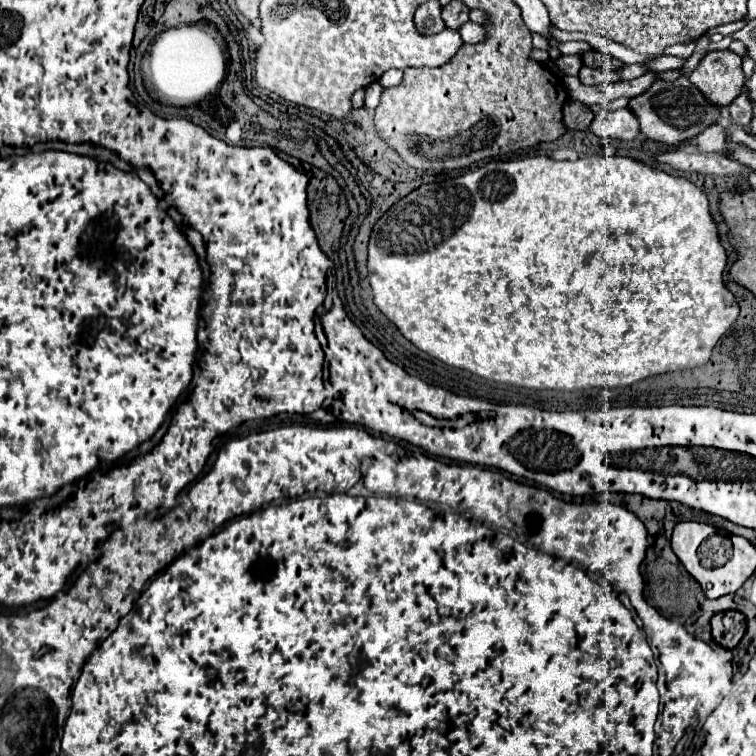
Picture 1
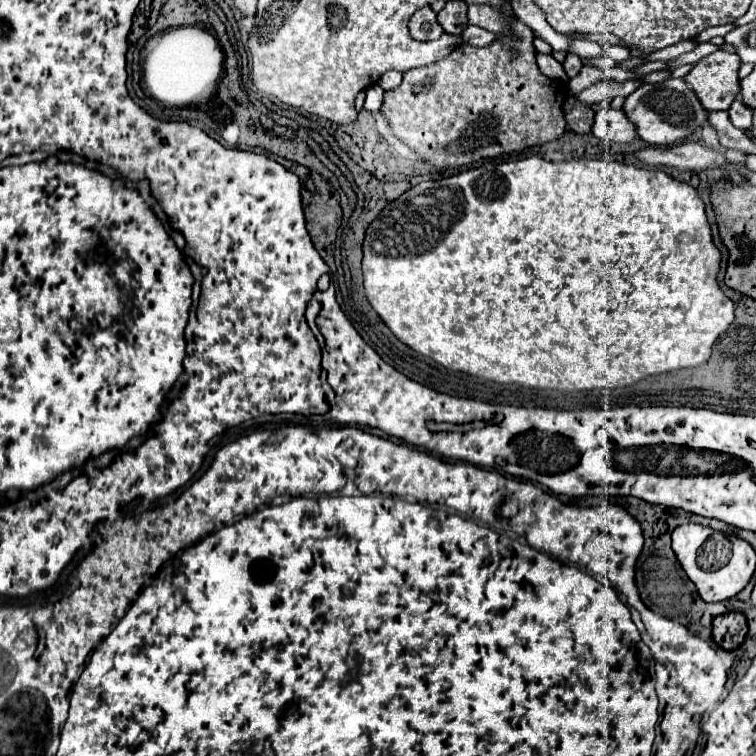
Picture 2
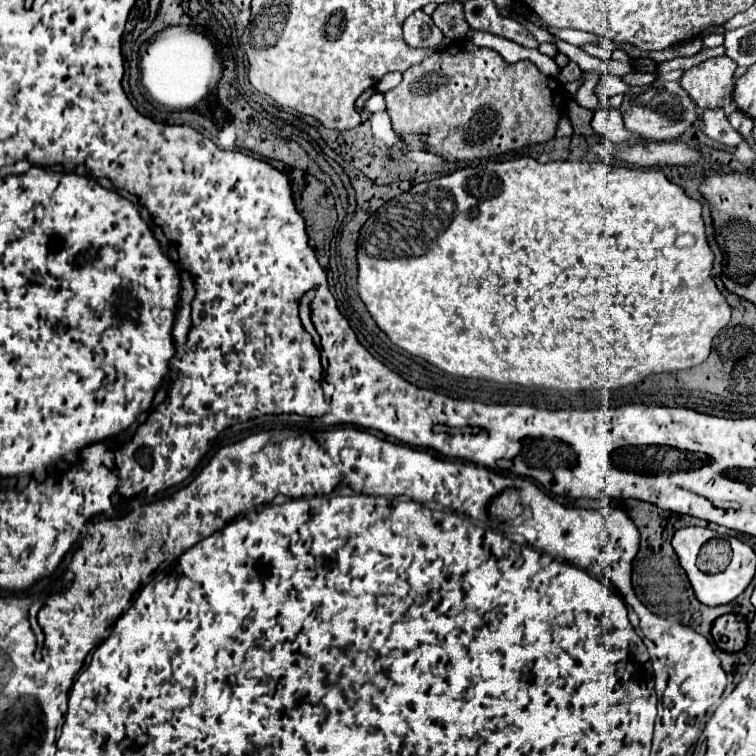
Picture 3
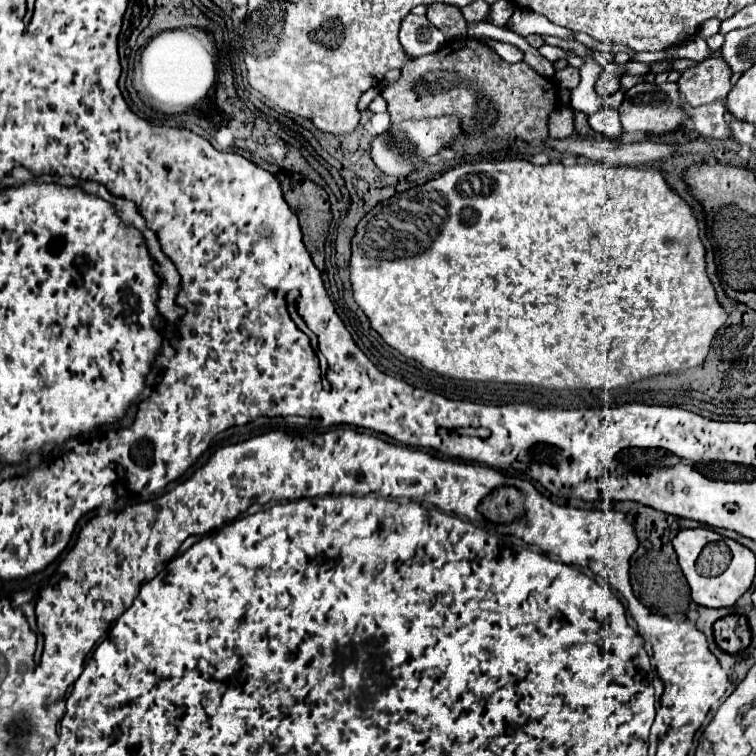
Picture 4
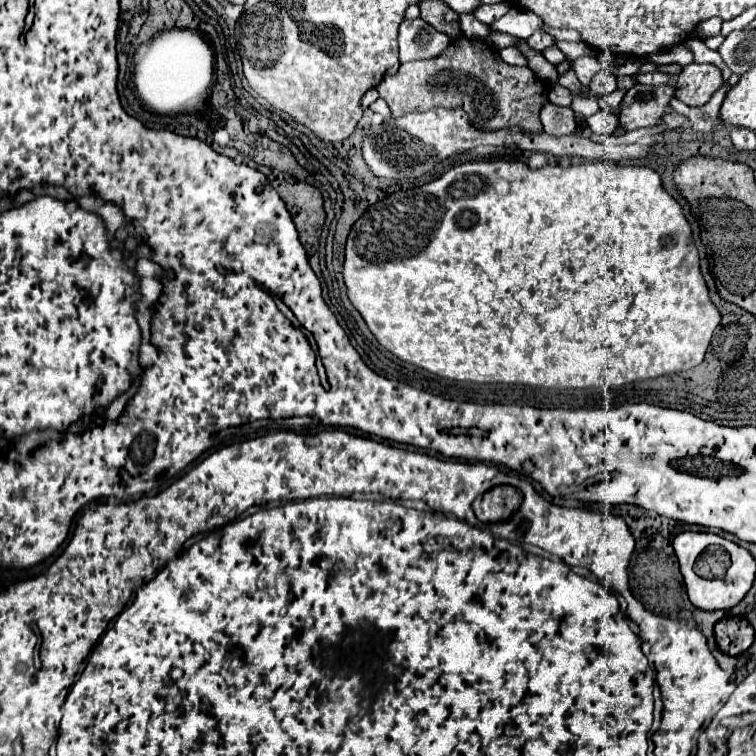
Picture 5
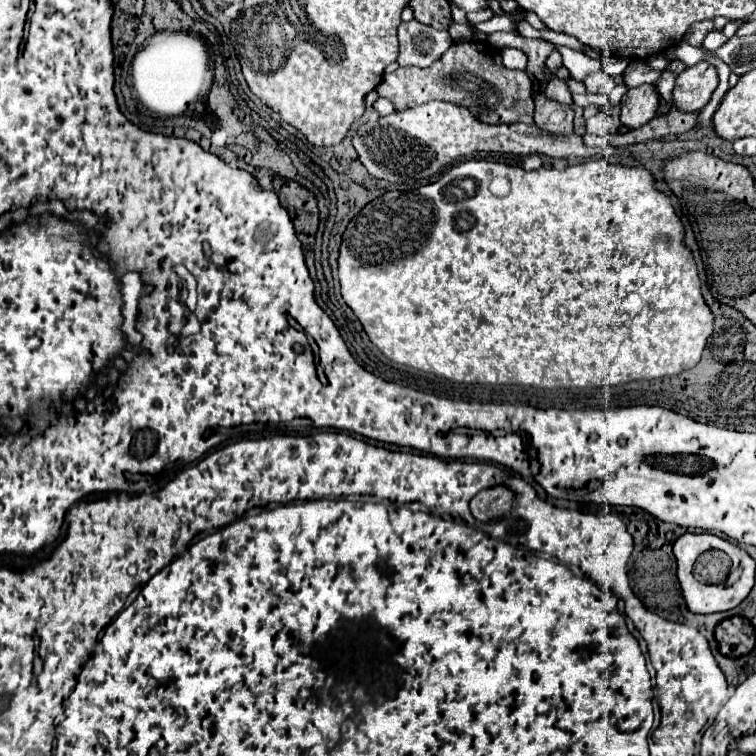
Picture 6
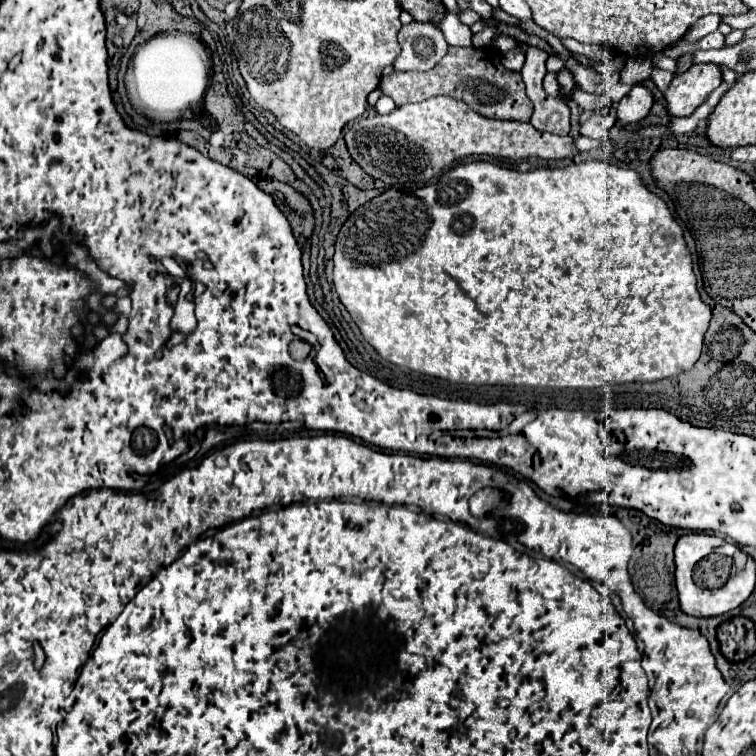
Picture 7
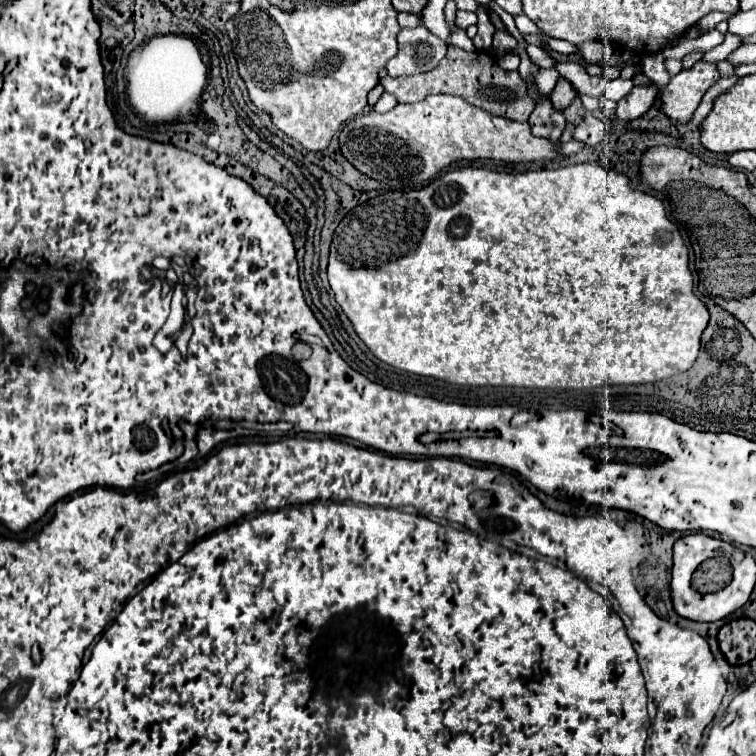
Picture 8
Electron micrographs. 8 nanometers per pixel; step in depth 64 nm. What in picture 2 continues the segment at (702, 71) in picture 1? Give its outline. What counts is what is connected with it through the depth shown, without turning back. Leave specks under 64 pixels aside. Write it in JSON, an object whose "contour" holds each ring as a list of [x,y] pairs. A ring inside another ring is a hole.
{"contour":[[[714,52],[702,58],[684,76],[704,110],[728,110],[738,96],[740,58],[734,52]]]}

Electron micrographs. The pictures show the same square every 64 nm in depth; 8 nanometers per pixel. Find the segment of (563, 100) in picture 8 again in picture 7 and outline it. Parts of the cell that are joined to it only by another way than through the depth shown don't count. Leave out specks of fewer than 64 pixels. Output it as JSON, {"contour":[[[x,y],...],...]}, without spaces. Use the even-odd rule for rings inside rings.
{"contour":[[[562,68],[562,70],[558,72],[558,82],[560,82],[562,96],[564,96],[566,100],[570,100],[570,96],[572,96],[572,90],[576,88],[576,84],[574,84],[574,80],[572,80],[572,74],[570,74],[566,68]]]}

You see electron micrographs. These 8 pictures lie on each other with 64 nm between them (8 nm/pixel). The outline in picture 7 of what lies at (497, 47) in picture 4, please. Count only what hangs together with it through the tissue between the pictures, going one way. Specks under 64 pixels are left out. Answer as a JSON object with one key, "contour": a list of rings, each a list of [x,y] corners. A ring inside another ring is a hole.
{"contour":[[[514,48],[506,54],[506,68],[520,72],[525,62],[525,56],[519,48]]]}

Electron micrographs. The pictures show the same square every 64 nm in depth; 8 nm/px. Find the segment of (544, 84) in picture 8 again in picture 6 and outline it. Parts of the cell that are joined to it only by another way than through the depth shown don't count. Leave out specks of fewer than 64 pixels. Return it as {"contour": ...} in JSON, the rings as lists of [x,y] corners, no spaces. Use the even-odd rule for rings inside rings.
{"contour":[[[550,76],[548,80],[548,86],[546,86],[546,92],[552,100],[564,104],[564,106],[572,106],[572,96],[570,96],[570,90],[566,86],[566,82],[558,80],[556,76]]]}

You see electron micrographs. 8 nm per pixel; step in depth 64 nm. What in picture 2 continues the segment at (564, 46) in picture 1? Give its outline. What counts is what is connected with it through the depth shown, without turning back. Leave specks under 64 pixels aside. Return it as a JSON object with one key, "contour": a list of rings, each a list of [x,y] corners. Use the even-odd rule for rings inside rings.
{"contour":[[[572,40],[572,46],[570,46],[570,52],[572,54],[578,54],[578,56],[606,56],[604,48],[596,42],[586,42],[586,40]]]}

